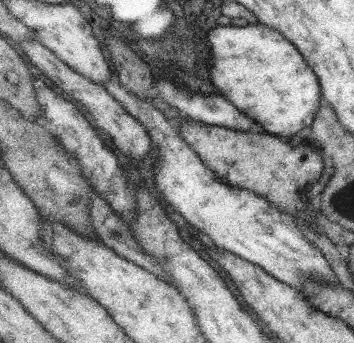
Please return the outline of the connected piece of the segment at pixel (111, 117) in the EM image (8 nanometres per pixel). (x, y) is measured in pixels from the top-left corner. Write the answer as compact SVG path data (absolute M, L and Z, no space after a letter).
M22 41L17 44L21 46L40 75L51 78L55 85L84 105L84 108L95 118L95 125L115 144L116 149L132 158L144 159L144 157L148 157L154 140L147 126L137 117L132 116L128 109L124 108L124 104L120 104L120 101L108 91L104 84L94 81L91 77L86 77L83 73L78 73L53 49L48 48L40 41Z

